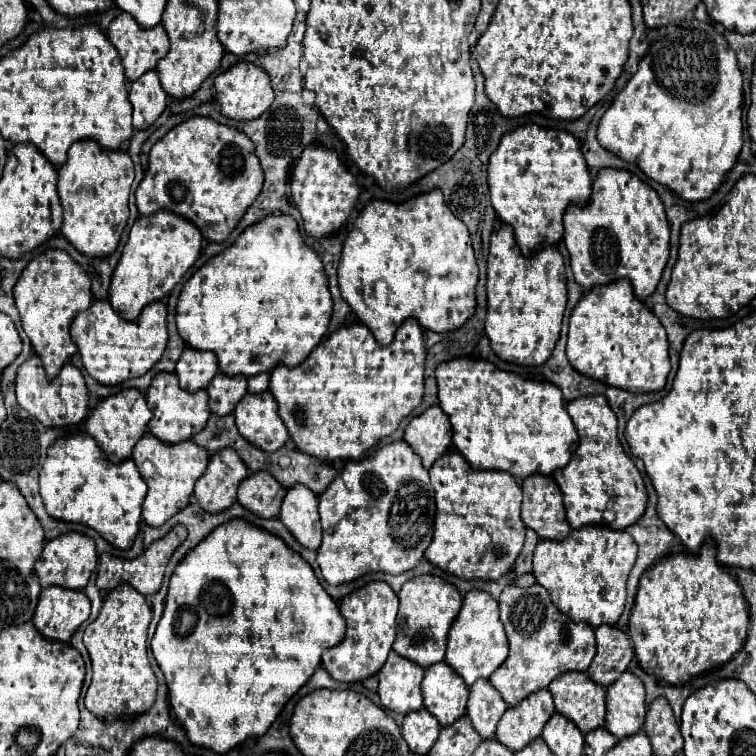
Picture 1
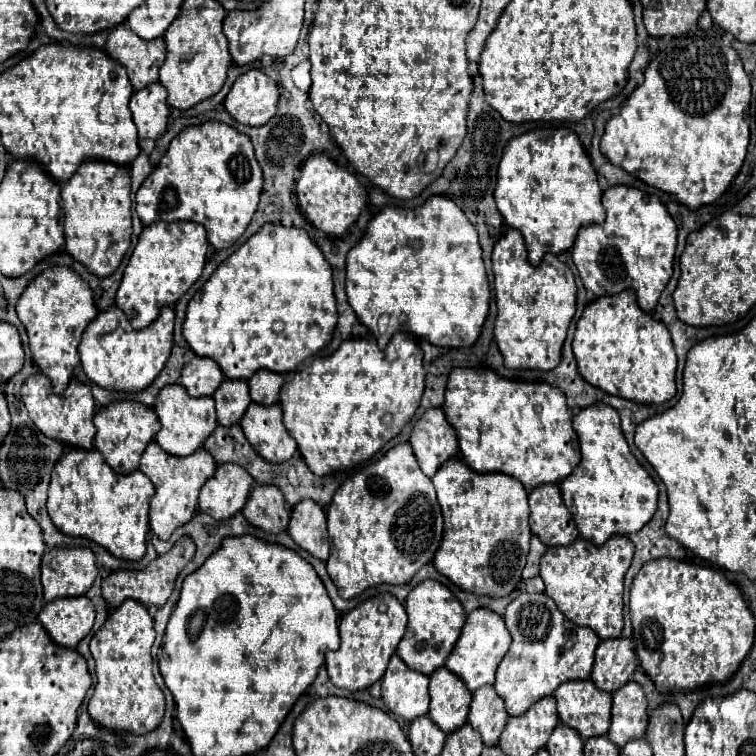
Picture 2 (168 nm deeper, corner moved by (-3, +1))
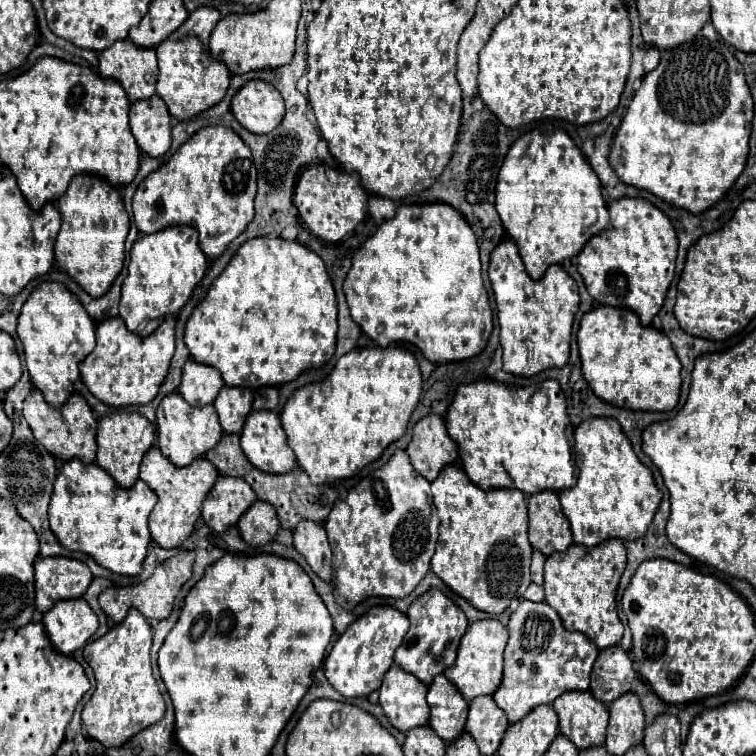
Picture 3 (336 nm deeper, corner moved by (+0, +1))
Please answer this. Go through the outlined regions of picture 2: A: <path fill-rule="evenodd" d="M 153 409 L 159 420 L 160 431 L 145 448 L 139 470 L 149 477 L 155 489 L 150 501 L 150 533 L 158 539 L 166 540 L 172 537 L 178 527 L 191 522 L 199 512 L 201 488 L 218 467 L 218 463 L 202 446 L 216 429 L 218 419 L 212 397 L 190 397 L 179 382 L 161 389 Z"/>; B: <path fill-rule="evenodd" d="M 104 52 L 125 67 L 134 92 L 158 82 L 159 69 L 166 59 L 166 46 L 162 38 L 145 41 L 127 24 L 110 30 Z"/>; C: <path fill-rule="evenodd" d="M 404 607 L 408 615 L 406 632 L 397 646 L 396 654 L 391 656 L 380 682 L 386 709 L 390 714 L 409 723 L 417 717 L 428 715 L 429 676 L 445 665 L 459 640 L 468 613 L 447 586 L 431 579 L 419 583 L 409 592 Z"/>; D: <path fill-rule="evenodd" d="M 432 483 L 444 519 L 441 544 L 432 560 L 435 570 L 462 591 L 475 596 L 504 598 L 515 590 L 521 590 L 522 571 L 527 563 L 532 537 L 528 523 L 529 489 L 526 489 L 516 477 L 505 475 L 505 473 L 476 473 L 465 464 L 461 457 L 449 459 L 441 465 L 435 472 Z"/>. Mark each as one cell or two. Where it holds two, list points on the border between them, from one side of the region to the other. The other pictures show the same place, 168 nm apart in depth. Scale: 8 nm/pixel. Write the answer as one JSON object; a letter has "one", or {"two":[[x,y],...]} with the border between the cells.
{"A":{"two":[[155,439],[165,451],[177,456],[186,456],[197,448],[201,448]]},"B":"one","C":{"two":[[396,653],[410,668],[423,672],[428,676]]},"D":"one"}

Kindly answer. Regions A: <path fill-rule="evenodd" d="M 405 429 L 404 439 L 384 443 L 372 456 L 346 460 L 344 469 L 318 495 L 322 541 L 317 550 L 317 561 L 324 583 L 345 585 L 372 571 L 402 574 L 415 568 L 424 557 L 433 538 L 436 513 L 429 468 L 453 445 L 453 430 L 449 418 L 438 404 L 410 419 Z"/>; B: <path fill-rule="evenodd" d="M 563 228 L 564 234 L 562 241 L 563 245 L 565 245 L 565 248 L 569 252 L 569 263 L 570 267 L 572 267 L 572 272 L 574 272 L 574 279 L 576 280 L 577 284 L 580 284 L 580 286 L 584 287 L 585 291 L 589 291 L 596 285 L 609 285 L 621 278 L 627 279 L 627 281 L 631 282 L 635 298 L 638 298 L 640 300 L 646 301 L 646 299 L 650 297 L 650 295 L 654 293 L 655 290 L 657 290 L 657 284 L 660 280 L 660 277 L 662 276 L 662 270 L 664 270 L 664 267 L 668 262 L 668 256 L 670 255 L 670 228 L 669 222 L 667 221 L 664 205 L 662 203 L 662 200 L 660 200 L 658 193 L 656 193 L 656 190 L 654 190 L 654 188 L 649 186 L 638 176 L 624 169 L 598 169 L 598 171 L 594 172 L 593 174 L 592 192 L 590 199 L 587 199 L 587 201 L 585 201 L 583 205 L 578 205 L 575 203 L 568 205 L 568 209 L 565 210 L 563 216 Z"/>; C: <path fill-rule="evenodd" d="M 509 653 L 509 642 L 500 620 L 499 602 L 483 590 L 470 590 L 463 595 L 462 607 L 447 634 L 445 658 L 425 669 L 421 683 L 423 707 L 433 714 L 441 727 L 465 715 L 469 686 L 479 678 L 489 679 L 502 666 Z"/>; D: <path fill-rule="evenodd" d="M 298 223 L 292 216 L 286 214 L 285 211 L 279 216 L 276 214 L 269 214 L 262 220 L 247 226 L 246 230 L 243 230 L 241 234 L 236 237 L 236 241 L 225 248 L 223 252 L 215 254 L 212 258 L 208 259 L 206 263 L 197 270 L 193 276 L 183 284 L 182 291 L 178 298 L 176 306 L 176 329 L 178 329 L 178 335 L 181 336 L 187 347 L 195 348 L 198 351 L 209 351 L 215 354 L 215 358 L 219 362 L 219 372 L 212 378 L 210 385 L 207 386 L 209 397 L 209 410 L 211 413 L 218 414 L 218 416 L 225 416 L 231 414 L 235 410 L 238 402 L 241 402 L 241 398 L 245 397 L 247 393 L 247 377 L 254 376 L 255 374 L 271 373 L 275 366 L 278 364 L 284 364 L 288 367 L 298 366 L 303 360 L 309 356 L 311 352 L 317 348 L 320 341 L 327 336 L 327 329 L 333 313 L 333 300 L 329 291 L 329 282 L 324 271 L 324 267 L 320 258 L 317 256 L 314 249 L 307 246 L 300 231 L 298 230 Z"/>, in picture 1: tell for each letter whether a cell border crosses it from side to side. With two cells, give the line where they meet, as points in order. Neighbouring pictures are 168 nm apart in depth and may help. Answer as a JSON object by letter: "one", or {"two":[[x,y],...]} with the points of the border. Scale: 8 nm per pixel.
{"A":{"two":[[403,440],[413,448],[418,454],[421,463],[428,469]]},"B":"one","C":{"two":[[442,661],[445,661],[468,687]]},"D":{"two":[[219,371],[231,376],[242,374],[246,377]]}}

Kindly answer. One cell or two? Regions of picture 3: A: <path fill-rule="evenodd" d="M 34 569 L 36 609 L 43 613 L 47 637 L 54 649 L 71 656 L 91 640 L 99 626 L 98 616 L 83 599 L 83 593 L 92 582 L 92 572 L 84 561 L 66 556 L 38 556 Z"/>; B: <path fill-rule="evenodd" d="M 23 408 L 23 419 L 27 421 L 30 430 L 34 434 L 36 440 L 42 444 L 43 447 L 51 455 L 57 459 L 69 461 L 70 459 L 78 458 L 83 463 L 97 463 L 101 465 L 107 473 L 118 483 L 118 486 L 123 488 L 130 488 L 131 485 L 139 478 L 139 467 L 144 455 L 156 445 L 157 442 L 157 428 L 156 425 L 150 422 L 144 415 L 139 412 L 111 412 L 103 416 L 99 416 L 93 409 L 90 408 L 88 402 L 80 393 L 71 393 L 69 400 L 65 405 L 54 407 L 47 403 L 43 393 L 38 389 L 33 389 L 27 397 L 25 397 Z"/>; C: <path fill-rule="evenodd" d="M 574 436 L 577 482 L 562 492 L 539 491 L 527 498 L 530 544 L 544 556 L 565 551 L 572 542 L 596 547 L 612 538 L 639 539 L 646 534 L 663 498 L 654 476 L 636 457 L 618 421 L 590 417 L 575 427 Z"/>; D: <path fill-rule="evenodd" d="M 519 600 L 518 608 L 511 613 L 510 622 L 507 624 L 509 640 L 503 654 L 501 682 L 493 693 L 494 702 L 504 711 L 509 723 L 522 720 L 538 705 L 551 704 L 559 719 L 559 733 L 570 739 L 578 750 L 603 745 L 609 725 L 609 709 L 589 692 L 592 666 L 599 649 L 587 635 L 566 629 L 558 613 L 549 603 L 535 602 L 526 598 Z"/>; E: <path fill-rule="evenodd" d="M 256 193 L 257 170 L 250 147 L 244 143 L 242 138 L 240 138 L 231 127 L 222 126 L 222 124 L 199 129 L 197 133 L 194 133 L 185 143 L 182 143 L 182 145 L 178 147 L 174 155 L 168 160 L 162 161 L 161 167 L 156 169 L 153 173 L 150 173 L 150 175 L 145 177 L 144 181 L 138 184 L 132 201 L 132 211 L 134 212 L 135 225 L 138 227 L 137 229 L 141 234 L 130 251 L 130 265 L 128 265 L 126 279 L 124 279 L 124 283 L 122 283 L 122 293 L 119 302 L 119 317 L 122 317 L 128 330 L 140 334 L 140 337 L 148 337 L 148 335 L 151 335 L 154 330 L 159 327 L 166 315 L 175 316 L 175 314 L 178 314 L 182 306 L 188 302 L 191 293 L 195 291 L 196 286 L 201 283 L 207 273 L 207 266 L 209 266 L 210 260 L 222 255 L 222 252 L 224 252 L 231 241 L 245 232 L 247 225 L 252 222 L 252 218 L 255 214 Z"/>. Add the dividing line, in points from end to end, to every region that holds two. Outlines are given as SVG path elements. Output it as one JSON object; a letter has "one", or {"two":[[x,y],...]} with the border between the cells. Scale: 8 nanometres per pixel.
{"A":{"two":[[82,597],[58,599],[43,614]]},"B":{"two":[[99,416],[96,419],[95,430],[95,461]]},"C":{"two":[[559,492],[558,500],[569,523],[573,541]]},"D":{"two":[[588,690],[563,692],[551,704]]},"E":{"two":[[141,234],[154,232],[173,224],[189,224],[197,233],[199,248],[210,259]]}}

